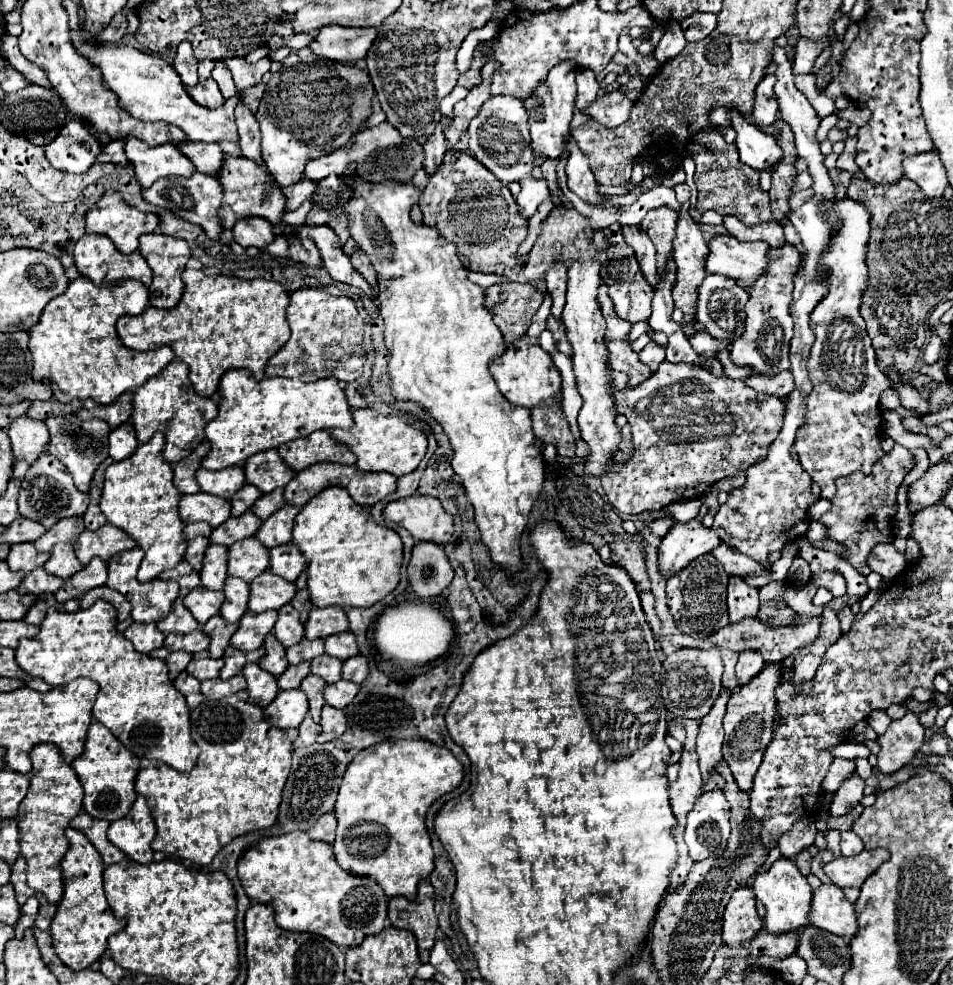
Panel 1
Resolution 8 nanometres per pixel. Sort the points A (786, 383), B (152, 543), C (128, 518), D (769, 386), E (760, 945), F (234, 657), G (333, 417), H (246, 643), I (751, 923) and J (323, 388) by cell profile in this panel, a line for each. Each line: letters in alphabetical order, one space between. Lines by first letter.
A D
B C
E
F
G J
H
I

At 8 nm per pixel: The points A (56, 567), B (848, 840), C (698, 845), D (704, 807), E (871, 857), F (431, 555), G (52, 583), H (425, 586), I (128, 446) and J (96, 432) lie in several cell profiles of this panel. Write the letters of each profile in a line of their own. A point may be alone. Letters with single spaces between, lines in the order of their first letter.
A
B
C D
E
F H
G
I
J

